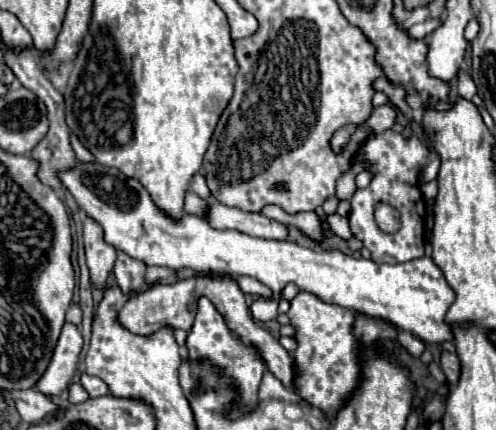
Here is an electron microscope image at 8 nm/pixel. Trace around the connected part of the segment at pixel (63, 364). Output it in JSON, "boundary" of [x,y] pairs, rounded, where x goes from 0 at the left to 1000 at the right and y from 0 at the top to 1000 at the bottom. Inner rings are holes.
{"boundary":[[[135,749],[123,767],[123,781],[107,814],[95,865],[87,865],[87,874],[79,879],[79,893],[71,893],[71,907],[91,921],[119,921],[151,874],[163,805],[167,805],[167,786],[159,767]]]}

